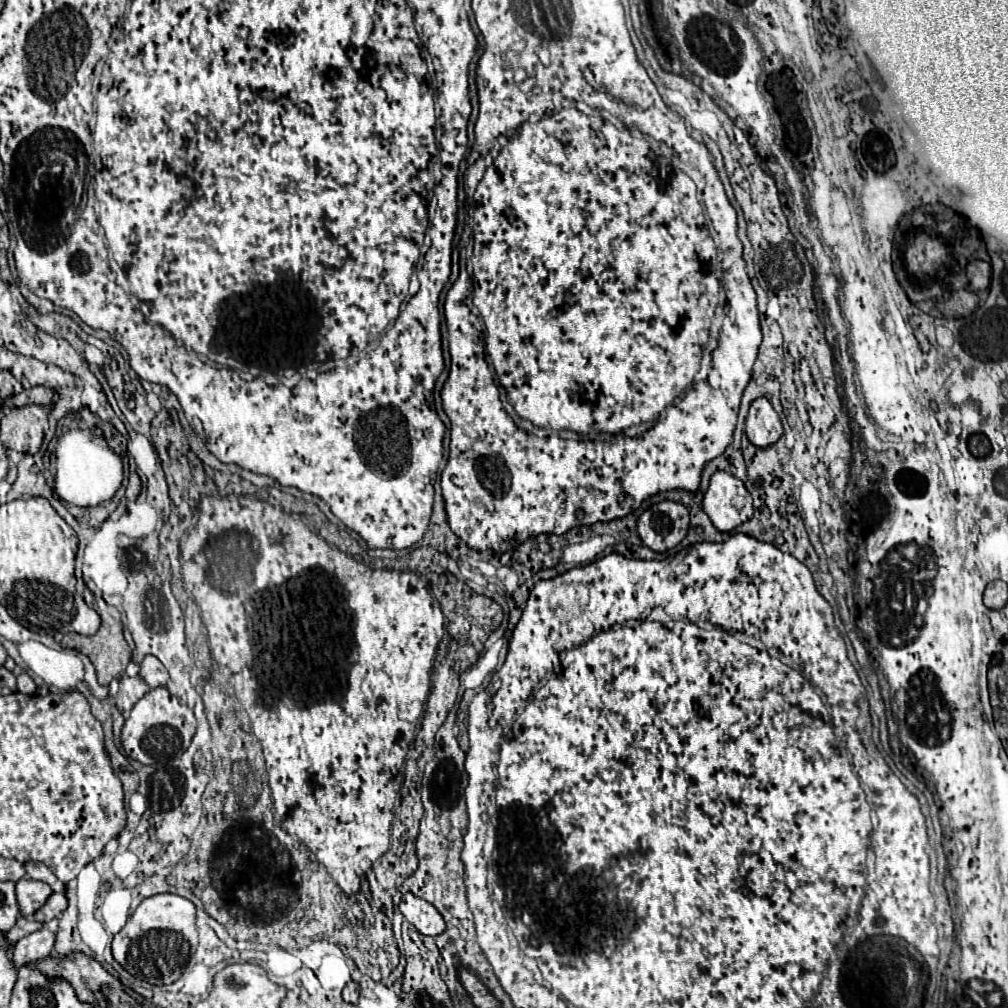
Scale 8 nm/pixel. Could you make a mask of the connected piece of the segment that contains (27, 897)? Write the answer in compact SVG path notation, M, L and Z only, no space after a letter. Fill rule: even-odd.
M24 877L16 883L16 895L18 895L20 913L24 917L32 917L52 895L52 887L48 883Z

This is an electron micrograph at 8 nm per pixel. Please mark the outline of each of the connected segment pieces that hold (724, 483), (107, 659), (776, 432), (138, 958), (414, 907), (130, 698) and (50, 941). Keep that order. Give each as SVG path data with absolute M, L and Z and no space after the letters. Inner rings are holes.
M728 471L712 473L702 507L714 527L722 533L728 533L734 527L742 525L754 513L752 497L746 491L744 483Z
M96 599L94 601L94 607L96 611L102 615L102 625L98 629L96 635L92 637L86 637L86 635L78 635L78 633L66 633L64 639L62 639L62 647L70 647L70 649L76 649L80 653L84 653L94 669L96 669L96 675L98 675L98 683L100 685L108 685L114 677L120 677L132 657L132 649L128 647L124 635L122 635L122 621L120 621L120 613L116 607L112 605L106 605L102 599Z
M758 397L750 403L744 431L748 439L758 447L768 447L780 439L782 421L766 397Z
M162 893L144 899L132 913L128 923L112 939L112 957L134 977L152 985L174 983L186 967L190 953L198 945L196 907L192 901Z
M412 893L402 895L398 909L404 915L404 919L408 923L412 923L420 933L428 933L428 935L436 937L446 929L444 919L438 913L438 909L434 905L430 905L428 901L412 895Z
M122 675L120 677L120 691L118 691L118 697L116 697L116 705L118 709L122 711L124 717L128 717L132 705L150 691L148 683L136 675L136 677L128 677L128 675Z
M46 927L40 931L34 931L26 937L22 937L16 945L14 945L14 953L12 953L12 963L14 969L18 971L24 965L32 965L38 959L46 959L54 947L54 939L56 935L50 933Z

